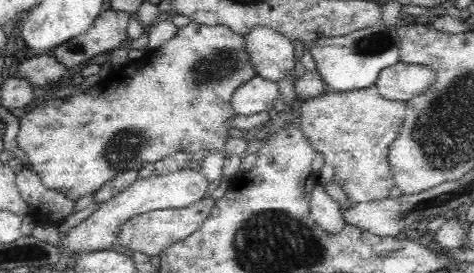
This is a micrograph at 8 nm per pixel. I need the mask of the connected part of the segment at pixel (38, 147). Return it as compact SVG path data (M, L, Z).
M191 21L187 25L183 24L183 27L176 28L159 48L147 50L142 58L137 61L129 60L119 70L111 70L102 81L86 91L65 98L54 97L43 101L26 116L20 118L17 143L25 153L29 167L41 178L41 183L45 188L63 193L65 197L69 197L69 199L76 202L80 198L98 192L99 188L123 172L129 170L140 171L145 162L154 166L158 161L170 156L170 154L181 153L182 151L189 154L191 158L195 153L201 151L205 153L224 153L225 144L230 138L229 130L233 130L231 126L227 125L227 122L237 116L237 113L231 107L231 96L241 84L245 84L247 80L251 80L251 78L258 75L255 67L249 61L249 53L247 53L243 42L245 42L245 39L243 39L242 35L233 32L226 26L207 26Z

